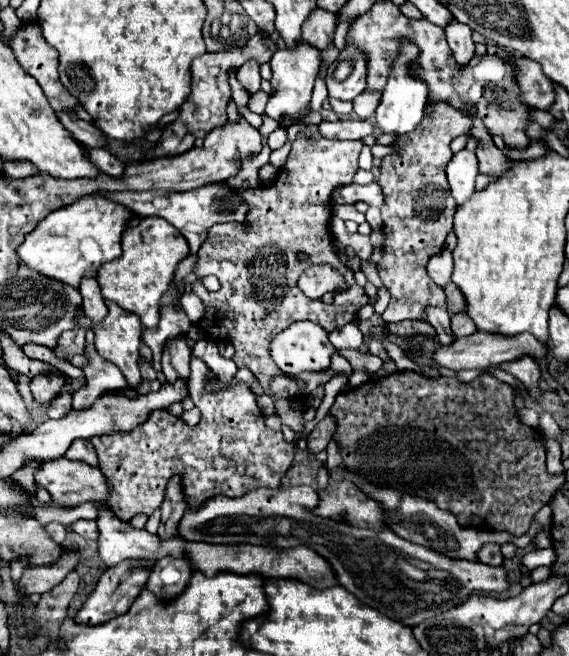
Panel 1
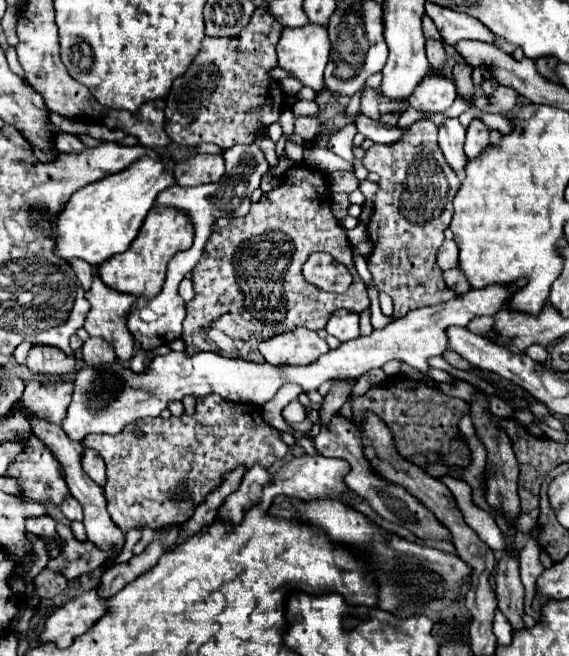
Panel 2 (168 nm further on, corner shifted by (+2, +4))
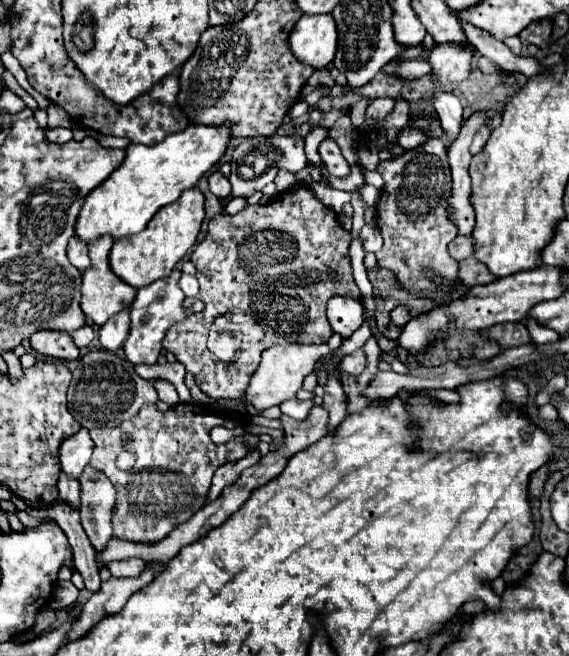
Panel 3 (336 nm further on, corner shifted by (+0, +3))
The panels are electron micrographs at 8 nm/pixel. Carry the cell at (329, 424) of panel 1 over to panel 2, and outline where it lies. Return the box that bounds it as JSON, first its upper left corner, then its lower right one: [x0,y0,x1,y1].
[319,382,351,426]

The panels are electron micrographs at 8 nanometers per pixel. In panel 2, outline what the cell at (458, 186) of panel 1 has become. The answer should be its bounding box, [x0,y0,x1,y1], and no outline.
[439,118,469,172]

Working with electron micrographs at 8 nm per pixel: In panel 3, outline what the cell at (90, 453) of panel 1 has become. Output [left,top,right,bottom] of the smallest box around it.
[81,467,115,551]

